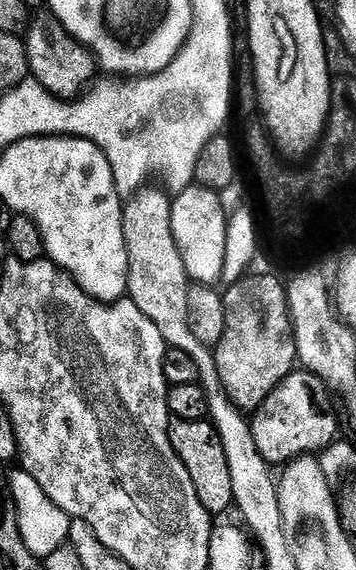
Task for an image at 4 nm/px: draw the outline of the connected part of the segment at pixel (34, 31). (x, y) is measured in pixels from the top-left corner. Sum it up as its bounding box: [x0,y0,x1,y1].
[25,21,97,99]

